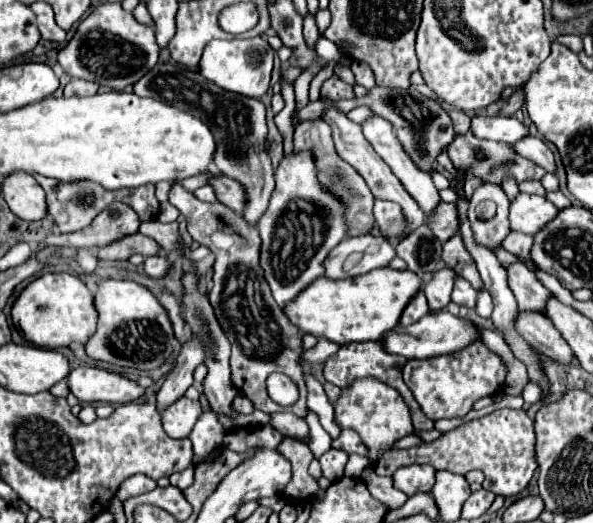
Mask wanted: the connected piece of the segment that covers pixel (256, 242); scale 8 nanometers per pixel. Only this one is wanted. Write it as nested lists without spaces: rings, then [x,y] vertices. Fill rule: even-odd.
[[[173,183],[169,191],[169,203],[175,205],[181,215],[187,219],[187,229],[191,237],[209,247],[215,255],[213,265],[213,289],[209,291],[209,301],[215,309],[215,317],[231,341],[231,381],[233,385],[247,395],[255,409],[265,413],[291,411],[297,417],[305,417],[309,413],[307,407],[307,385],[301,373],[301,333],[295,325],[289,323],[283,309],[273,301],[271,289],[265,283],[261,273],[257,253],[261,247],[261,239],[257,237],[257,229],[249,225],[241,215],[225,209],[221,203],[205,203],[199,201],[193,193],[185,191],[181,183]],[[271,371],[285,373],[299,385],[299,401],[291,407],[281,407],[273,403],[265,389],[265,379]]]

